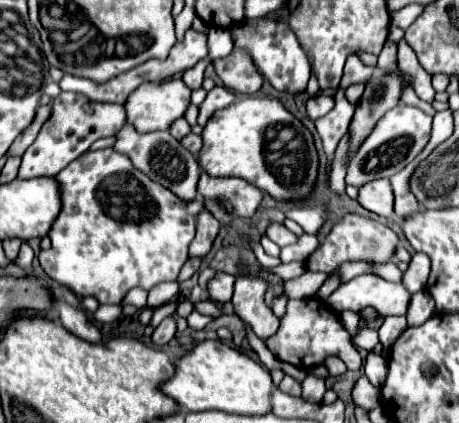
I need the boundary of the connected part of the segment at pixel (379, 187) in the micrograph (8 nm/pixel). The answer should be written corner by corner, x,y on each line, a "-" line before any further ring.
377,179
377,181
365,183
359,189
357,201
365,209
381,217
393,217
393,189
389,185
389,179

